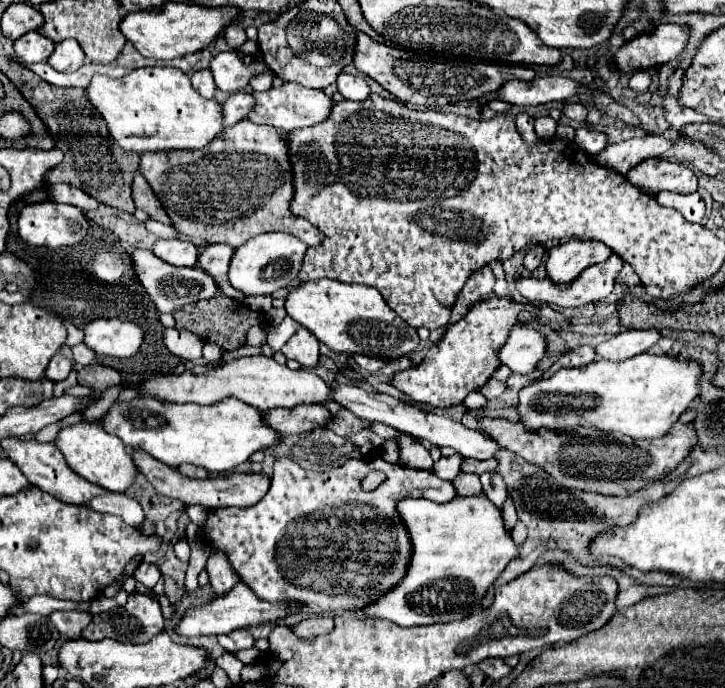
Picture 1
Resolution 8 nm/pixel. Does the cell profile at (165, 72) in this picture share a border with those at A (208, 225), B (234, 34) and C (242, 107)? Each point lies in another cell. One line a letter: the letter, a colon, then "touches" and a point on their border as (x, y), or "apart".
A: touches (185, 149)
B: apart
C: touches (223, 114)

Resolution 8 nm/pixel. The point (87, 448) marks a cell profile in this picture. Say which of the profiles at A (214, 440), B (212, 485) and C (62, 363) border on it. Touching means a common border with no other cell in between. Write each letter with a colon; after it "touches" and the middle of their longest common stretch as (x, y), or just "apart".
A: touches (116, 435)
B: touches (133, 461)
C: apart

